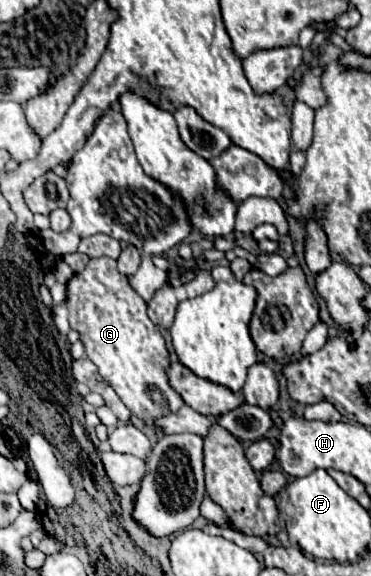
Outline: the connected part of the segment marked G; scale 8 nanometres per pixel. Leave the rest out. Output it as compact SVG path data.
M91 259L81 273L75 273L67 281L65 303L71 329L79 333L87 357L135 417L153 427L155 417L175 413L183 405L179 393L169 385L165 339L147 317L147 303L129 285L129 277L117 271L115 259Z

